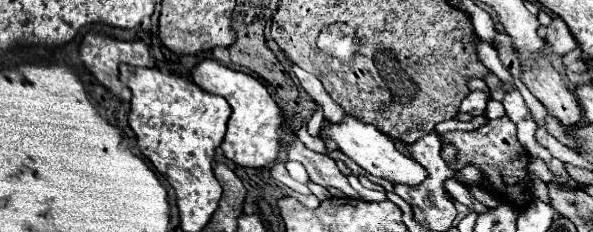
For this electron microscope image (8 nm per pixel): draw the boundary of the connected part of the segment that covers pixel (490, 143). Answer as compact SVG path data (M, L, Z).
M503 115L501 119L491 119L483 127L475 131L451 131L439 135L441 143L453 143L459 151L457 155L457 169L463 169L465 165L475 165L485 173L485 185L491 185L491 193L503 201L517 207L525 207L529 199L529 175L525 173L525 167L529 163L529 153L521 147L517 141L517 125Z

